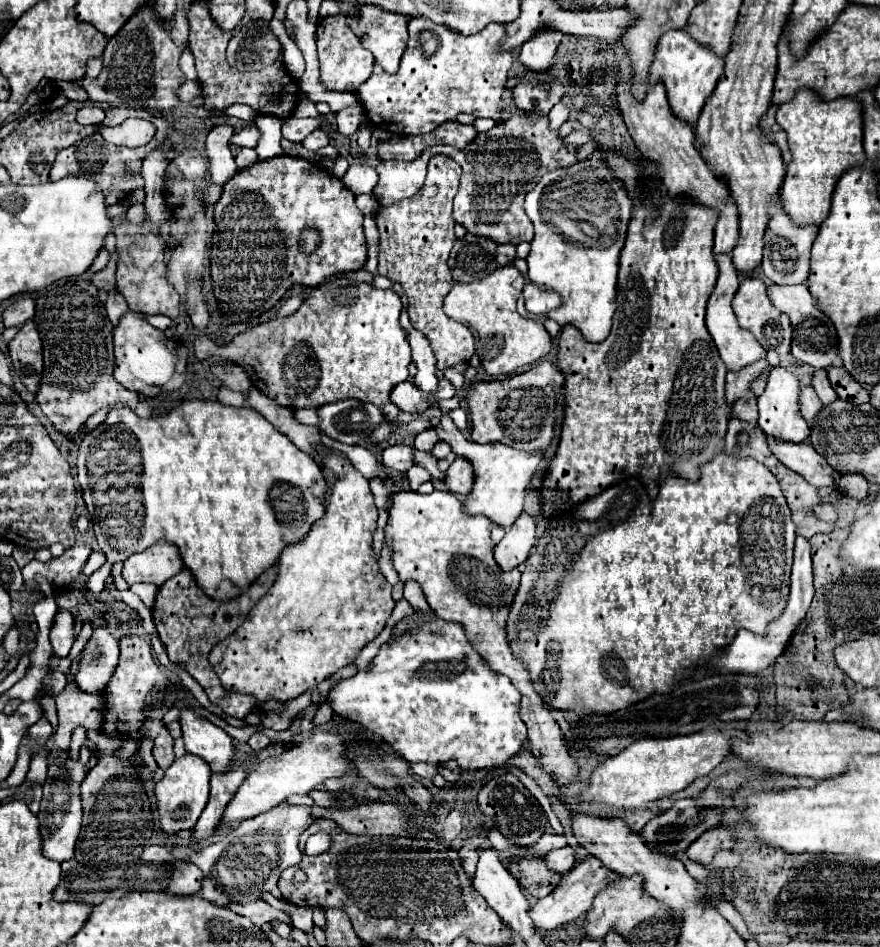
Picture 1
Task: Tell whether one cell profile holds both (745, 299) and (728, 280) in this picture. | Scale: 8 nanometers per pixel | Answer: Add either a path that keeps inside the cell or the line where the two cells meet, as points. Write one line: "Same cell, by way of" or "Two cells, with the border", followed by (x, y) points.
Two cells, with the border (742, 279), (738, 292), (732, 301), (734, 313), (740, 327), (753, 333), (758, 343), (767, 352)

